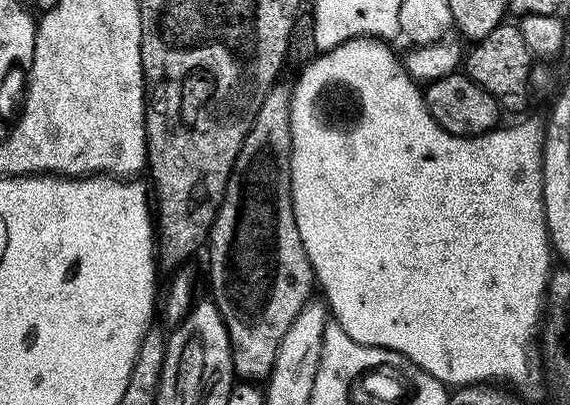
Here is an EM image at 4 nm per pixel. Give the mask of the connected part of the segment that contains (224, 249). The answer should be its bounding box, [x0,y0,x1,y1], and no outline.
[207,83,315,383]

